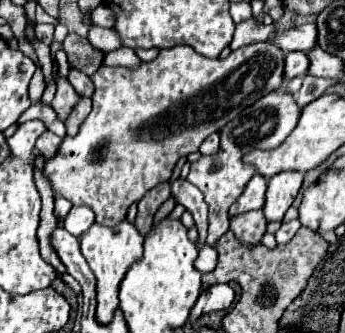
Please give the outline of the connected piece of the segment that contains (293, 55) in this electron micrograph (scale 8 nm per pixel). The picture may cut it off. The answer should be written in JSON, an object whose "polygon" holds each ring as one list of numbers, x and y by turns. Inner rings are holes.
{"polygon":[[288,52,284,56,284,78,286,80,306,74,306,70,308,70,308,58,304,52]]}

